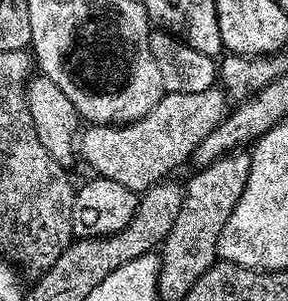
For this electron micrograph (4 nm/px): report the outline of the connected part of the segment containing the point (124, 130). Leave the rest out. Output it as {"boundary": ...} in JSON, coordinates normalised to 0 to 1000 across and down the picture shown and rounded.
{"boundary":[[[743,289],[719,302],[663,302],[660,309],[576,309],[497,382],[497,395],[469,395],[448,415],[330,415],[299,412],[274,442],[274,522],[299,535],[326,565],[333,585],[399,595],[399,608],[427,608],[469,645],[493,645],[507,628],[545,611],[590,585],[597,561],[653,538],[667,525],[677,488],[760,422],[760,409],[778,389],[792,389],[802,372],[799,326],[778,292]]]}

